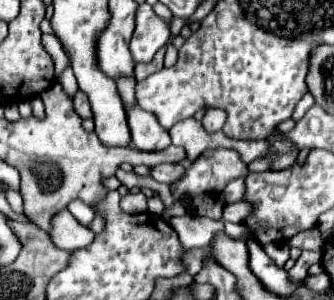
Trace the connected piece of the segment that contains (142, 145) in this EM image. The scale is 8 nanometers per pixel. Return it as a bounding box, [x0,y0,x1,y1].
[127,106,171,152]

